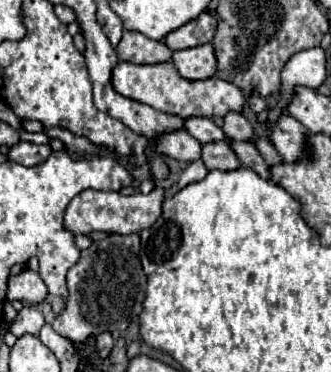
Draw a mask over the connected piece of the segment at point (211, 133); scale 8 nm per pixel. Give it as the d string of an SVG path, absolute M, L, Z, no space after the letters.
M189 117L189 119L185 119L185 129L201 145L205 145L207 141L223 141L225 139L223 129L217 127L211 119L205 119L205 117Z

